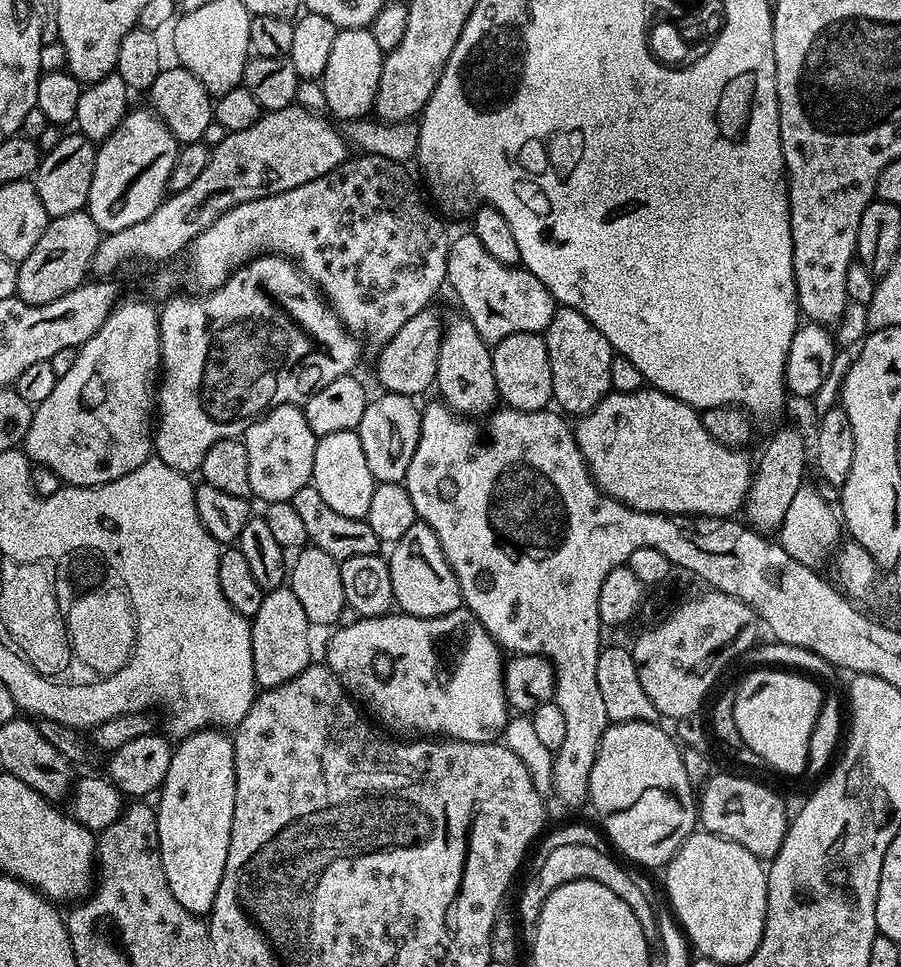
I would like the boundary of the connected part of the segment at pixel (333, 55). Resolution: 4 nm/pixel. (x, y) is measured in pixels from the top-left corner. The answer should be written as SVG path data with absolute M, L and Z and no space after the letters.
M341 28L337 31L322 77L327 111L332 111L331 115L337 121L363 120L375 109L385 55L368 28Z

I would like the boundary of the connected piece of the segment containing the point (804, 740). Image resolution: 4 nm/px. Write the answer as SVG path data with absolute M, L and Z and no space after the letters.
M752 670L734 688L734 721L743 747L788 776L803 773L808 766L811 731L825 697L815 683L820 685L815 679L792 670Z

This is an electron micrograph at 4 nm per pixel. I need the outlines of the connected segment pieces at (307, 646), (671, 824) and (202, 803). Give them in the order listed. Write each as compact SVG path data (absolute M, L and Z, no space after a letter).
M287 586L266 592L258 614L250 618L252 625L252 649L254 650L254 678L261 689L277 688L290 678L298 678L302 670L313 663L312 640L308 637L310 625L306 610L302 610L294 590Z
M650 720L609 723L608 729L602 734L602 740L598 742L588 783L588 800L600 819L599 827L603 835L608 835L609 842L616 844L622 855L657 870L667 865L672 855L698 828L698 796L690 778L686 778L684 753L681 745L676 745L660 726Z
M204 728L201 732L195 732L183 737L173 747L172 757L170 758L170 770L166 770L164 783L158 789L160 804L155 805L156 810L156 829L158 830L158 846L160 847L160 857L162 858L162 870L168 879L170 890L186 910L190 910L195 916L204 918L209 915L214 906L214 900L218 894L218 882L222 882L222 870L226 870L226 854L230 850L230 830L234 822L234 790L236 789L236 779L234 778L234 746L232 736L227 731L217 730L216 728Z

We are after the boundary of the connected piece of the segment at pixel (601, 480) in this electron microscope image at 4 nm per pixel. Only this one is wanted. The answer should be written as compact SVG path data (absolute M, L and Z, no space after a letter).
M651 386L639 388L637 392L617 392L615 390L609 392L608 395L602 398L602 402L598 402L594 406L594 410L590 410L586 415L579 417L575 421L574 435L578 442L578 450L588 467L588 475L596 483L596 487L605 496L614 498L618 503L625 504L627 508L633 508L639 512L663 512L666 516L718 516L721 518L732 518L741 511L744 499L747 496L748 487L752 481L754 468L750 460L748 464L747 458L742 454L743 451L728 448L722 442L710 438L710 434L706 434L706 426L702 426L700 412L697 409Z

